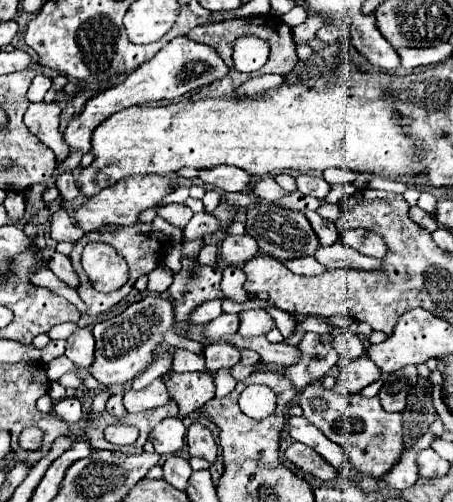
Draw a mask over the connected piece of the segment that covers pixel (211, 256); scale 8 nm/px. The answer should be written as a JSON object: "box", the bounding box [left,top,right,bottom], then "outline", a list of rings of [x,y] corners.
{"box":[197,245,219,265],"outline":[[[205,245],[197,257],[203,265],[217,265],[219,263],[219,247],[217,245]]]}

